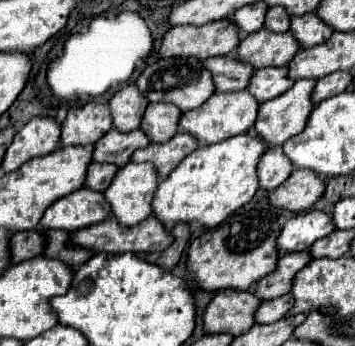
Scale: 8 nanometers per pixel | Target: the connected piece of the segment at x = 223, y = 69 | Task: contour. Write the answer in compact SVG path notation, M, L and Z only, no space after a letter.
M216 56L204 60L206 70L212 74L212 82L216 86L216 92L236 92L244 90L250 82L250 76L254 68L250 64L240 62L236 56Z

